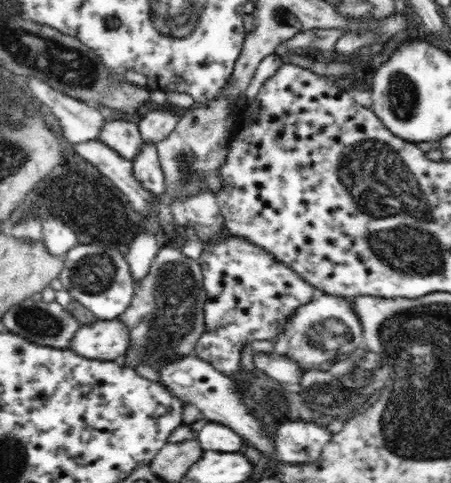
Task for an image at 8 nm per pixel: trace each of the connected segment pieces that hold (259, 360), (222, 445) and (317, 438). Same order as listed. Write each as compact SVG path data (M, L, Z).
M258 352L253 354L255 366L263 370L268 376L277 380L280 384L296 386L301 382L304 375L303 370L296 364L295 360L276 353Z
M208 422L196 433L196 439L204 451L238 452L243 438L228 425Z
M290 420L278 426L278 432L272 439L281 462L300 467L316 462L331 436L332 433L326 427L315 425L314 422Z

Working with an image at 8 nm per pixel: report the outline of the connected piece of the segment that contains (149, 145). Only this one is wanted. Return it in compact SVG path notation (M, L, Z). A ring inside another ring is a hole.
M143 141L140 154L132 162L132 175L138 183L165 202L170 202L170 197L165 193L164 173L161 170L160 159L157 158L155 143Z

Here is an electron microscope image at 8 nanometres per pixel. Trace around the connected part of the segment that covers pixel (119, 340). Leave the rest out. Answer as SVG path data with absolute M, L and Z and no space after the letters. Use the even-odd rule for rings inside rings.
M119 320L82 325L69 340L69 349L92 360L120 361L129 345L128 329Z

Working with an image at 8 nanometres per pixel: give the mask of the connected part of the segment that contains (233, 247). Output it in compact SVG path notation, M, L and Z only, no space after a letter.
M226 236L220 240L204 242L203 252L199 258L202 271L202 290L206 292L204 307L205 325L203 336L195 346L195 356L210 363L224 375L235 375L240 372L240 351L245 343L253 340L273 340L280 334L286 318L295 313L303 304L319 296L318 290L298 276L286 264L273 259L264 248L257 247L240 237Z

